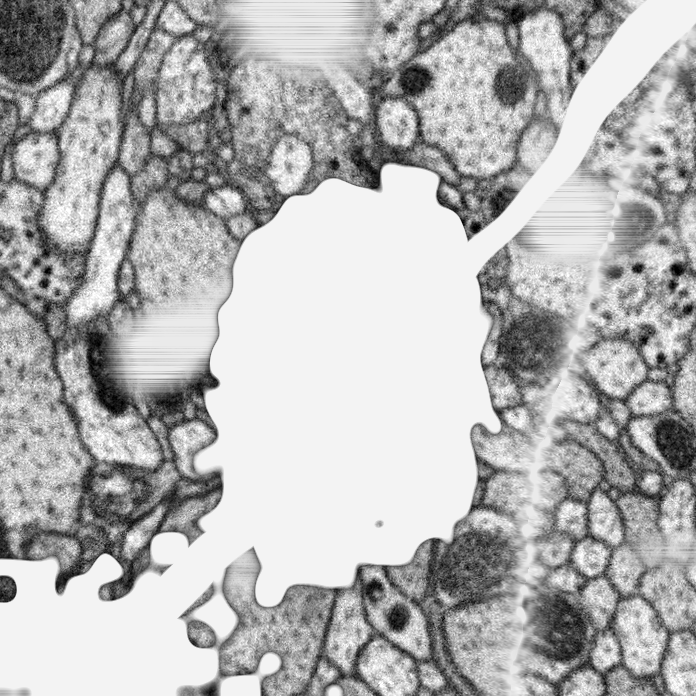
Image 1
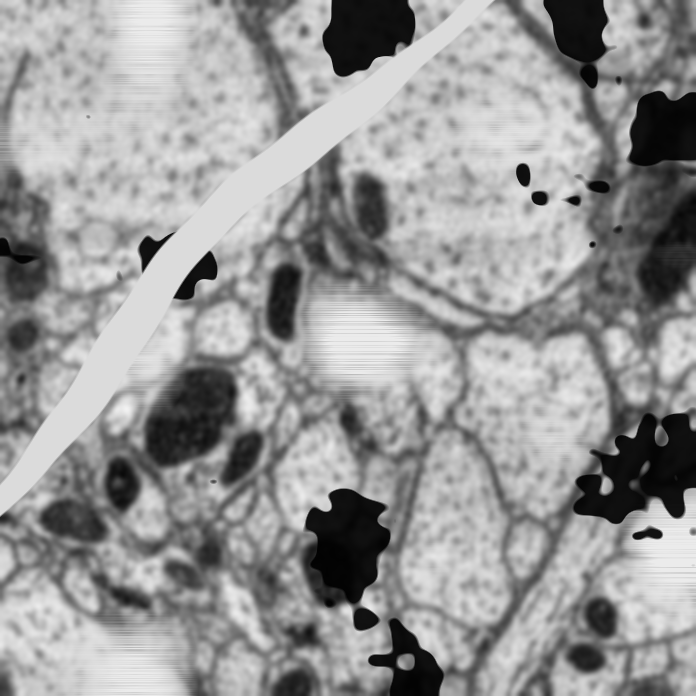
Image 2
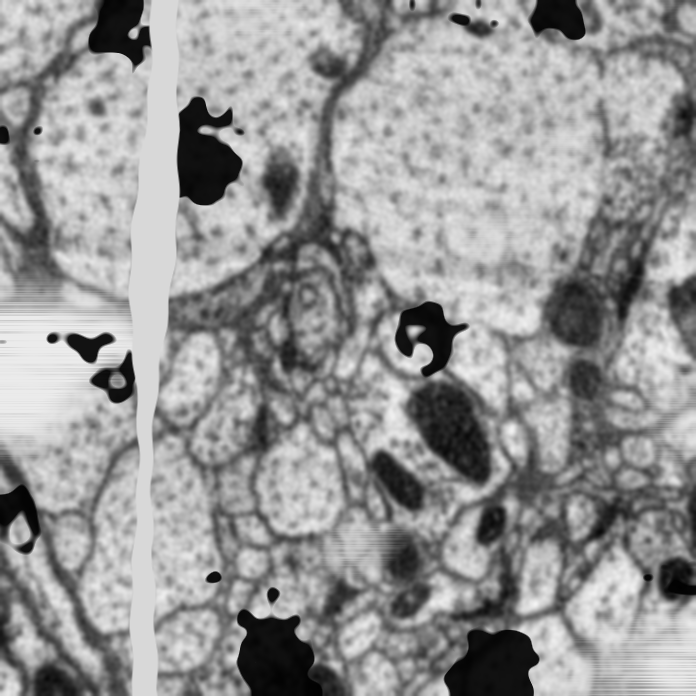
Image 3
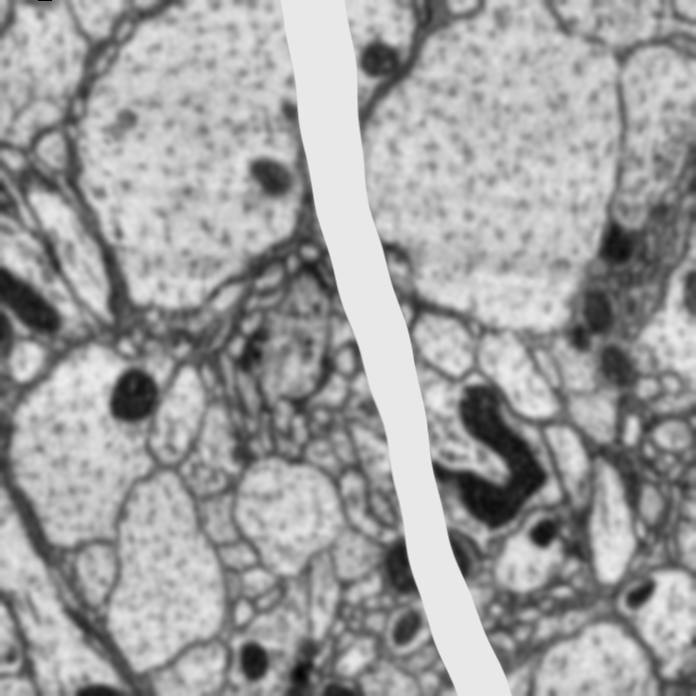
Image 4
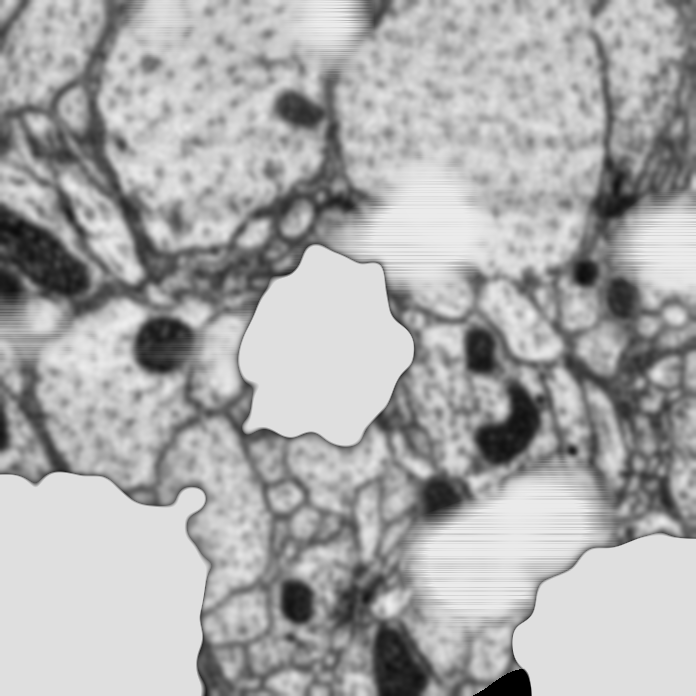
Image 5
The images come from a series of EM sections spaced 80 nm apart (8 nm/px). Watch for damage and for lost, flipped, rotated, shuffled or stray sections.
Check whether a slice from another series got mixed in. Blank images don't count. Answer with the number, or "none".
1

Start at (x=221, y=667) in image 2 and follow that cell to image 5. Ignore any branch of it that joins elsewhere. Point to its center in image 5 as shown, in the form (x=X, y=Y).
(x=441, y=637)

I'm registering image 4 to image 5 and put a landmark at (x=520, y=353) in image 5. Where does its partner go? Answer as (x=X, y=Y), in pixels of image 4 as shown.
(x=515, y=413)

